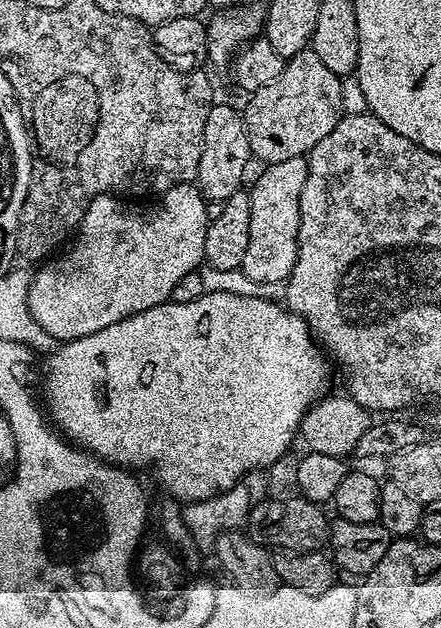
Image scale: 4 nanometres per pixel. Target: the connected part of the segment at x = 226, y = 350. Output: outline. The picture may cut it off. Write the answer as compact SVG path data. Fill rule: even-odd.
M207 291L199 299L191 299L191 303L179 303L170 299L127 319L119 319L119 323L111 323L111 327L103 327L103 331L95 331L95 335L58 344L46 356L50 357L45 361L44 412L66 441L101 461L130 471L150 469L154 479L169 492L170 498L181 503L211 499L216 493L227 491L232 485L238 484L248 473L253 473L264 465L265 468L271 467L274 462L282 460L293 437L295 441L298 436L306 411L313 406L314 401L321 400L330 392L330 362L322 346L315 340L309 325L301 316L292 313L284 304L276 305L277 303L267 297L244 297L238 293Z

